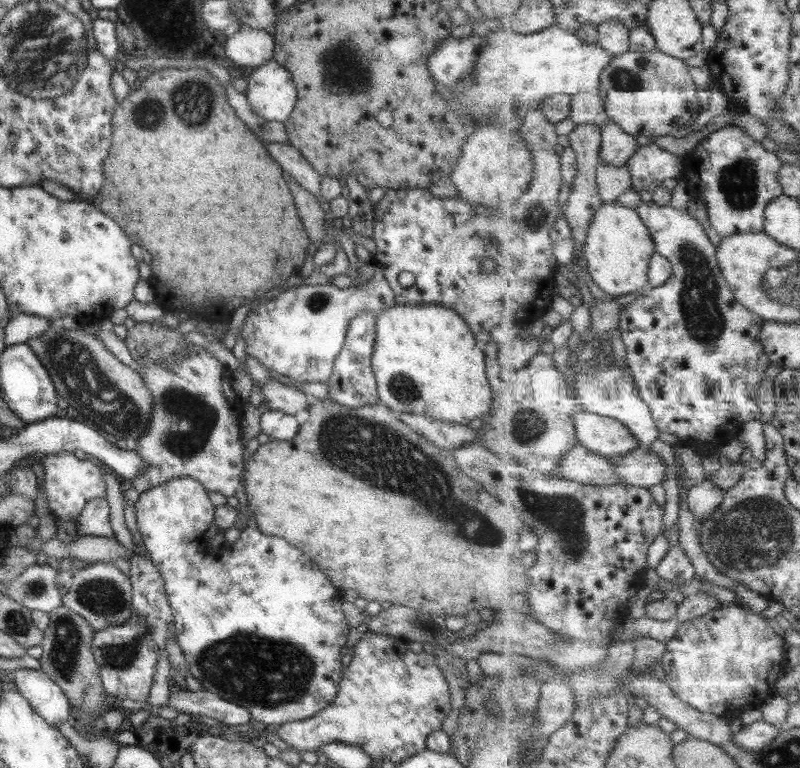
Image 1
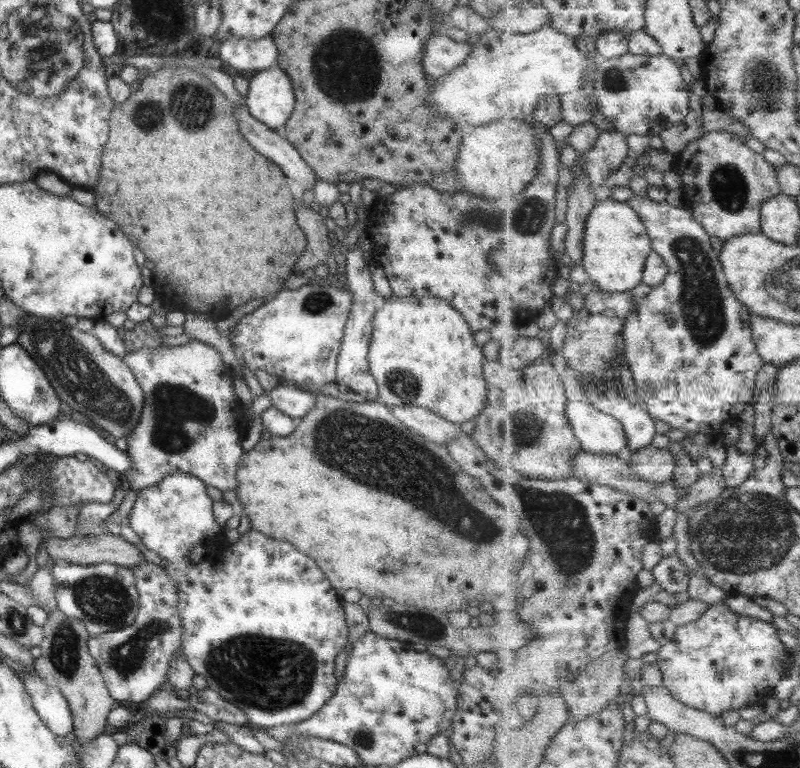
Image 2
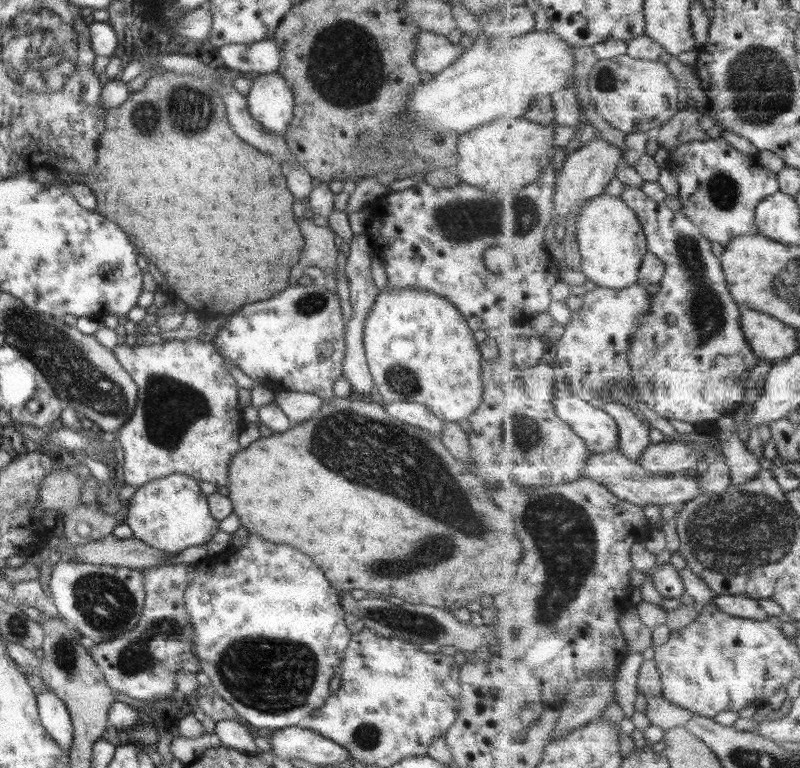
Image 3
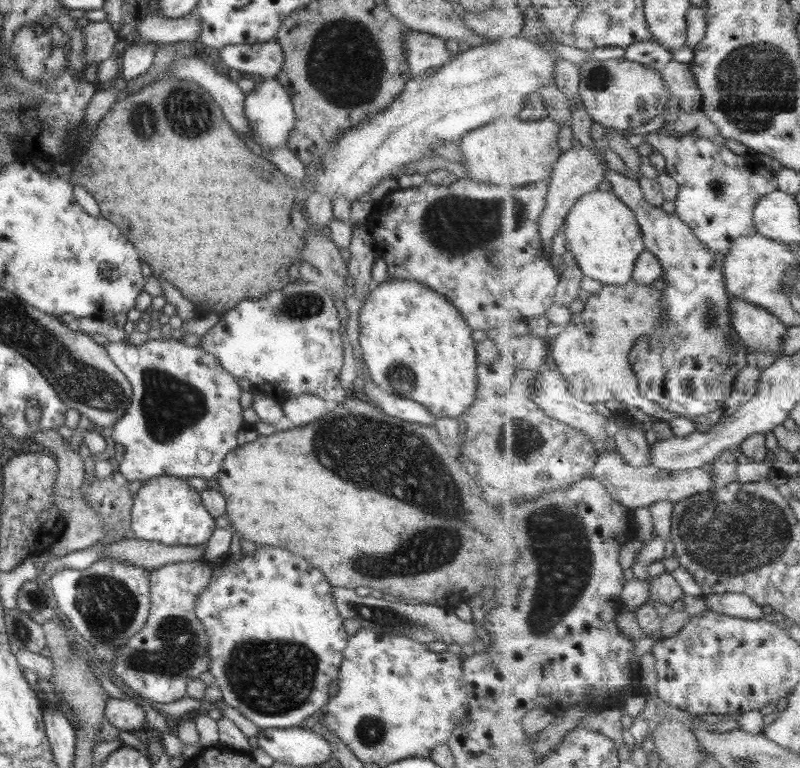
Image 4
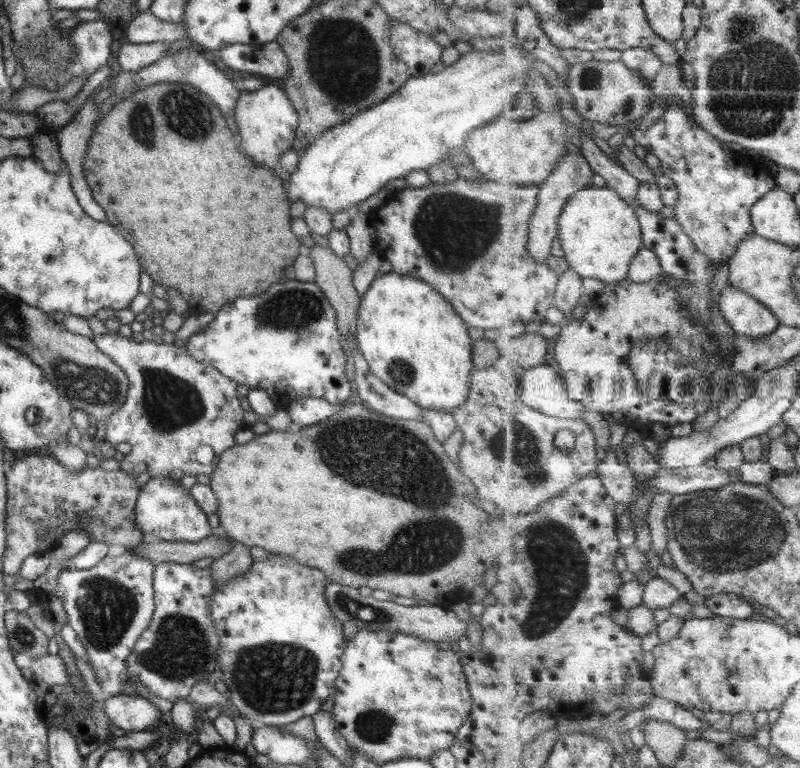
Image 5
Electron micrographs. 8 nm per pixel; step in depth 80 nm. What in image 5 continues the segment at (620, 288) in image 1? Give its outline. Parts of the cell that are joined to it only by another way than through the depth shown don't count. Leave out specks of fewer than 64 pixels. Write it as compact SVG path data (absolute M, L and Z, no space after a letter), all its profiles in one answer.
M605 184L583 188L569 198L558 220L558 238L570 268L584 278L596 278L606 283L627 279L630 261L644 246L637 211Z

